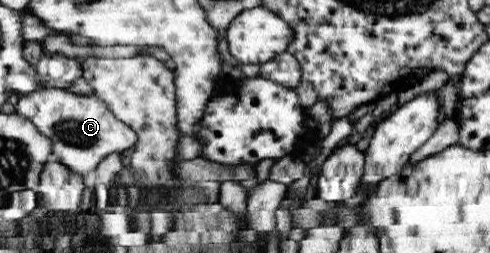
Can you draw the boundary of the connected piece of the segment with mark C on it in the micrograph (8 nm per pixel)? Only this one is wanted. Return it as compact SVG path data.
M46 88L42 91L38 90L31 94L19 96L17 106L18 114L32 120L42 134L54 141L54 159L81 175L96 170L96 166L104 158L108 158L110 154L114 154L114 152L122 154L138 142L137 132L122 122L121 119L116 118L106 102L98 98L94 92L90 96L82 96L69 93L64 89Z

